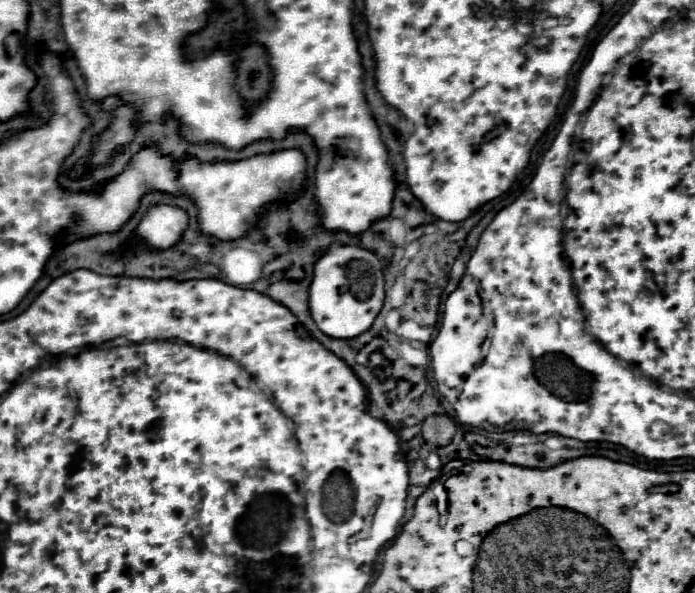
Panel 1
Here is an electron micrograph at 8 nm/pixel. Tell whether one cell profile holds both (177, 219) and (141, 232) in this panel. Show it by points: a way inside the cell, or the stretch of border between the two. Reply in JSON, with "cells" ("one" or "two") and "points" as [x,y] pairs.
{"cells":"one","points":[[159,226]]}

